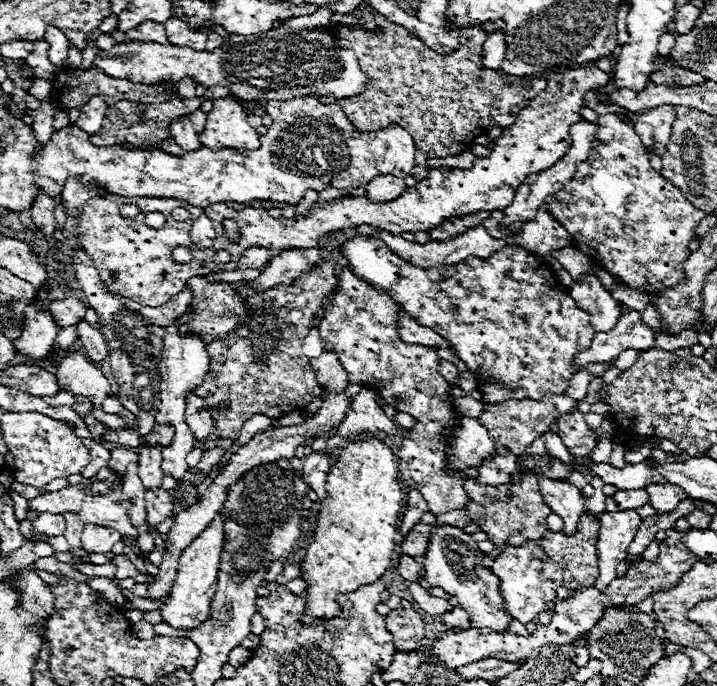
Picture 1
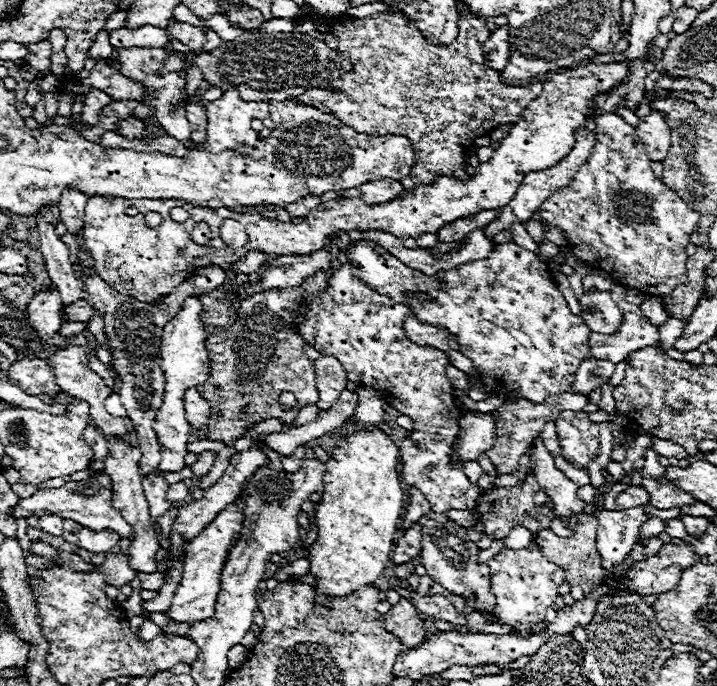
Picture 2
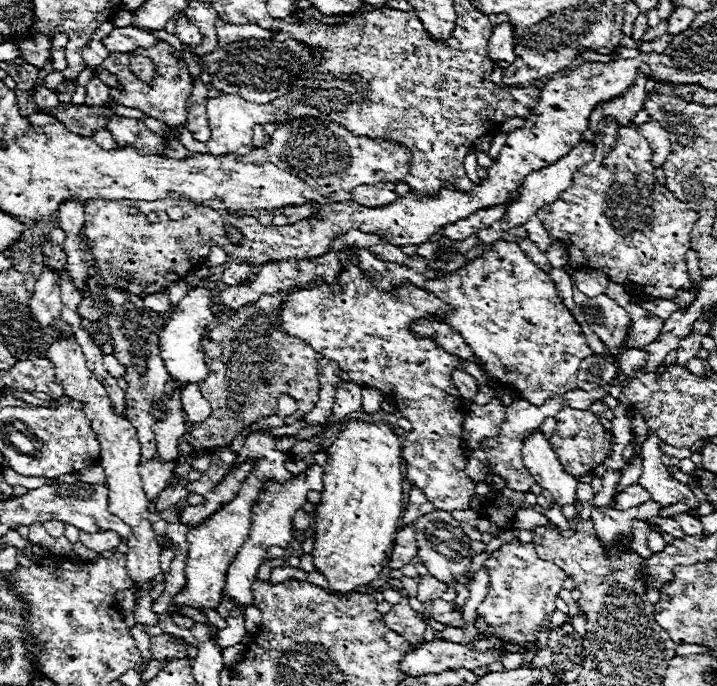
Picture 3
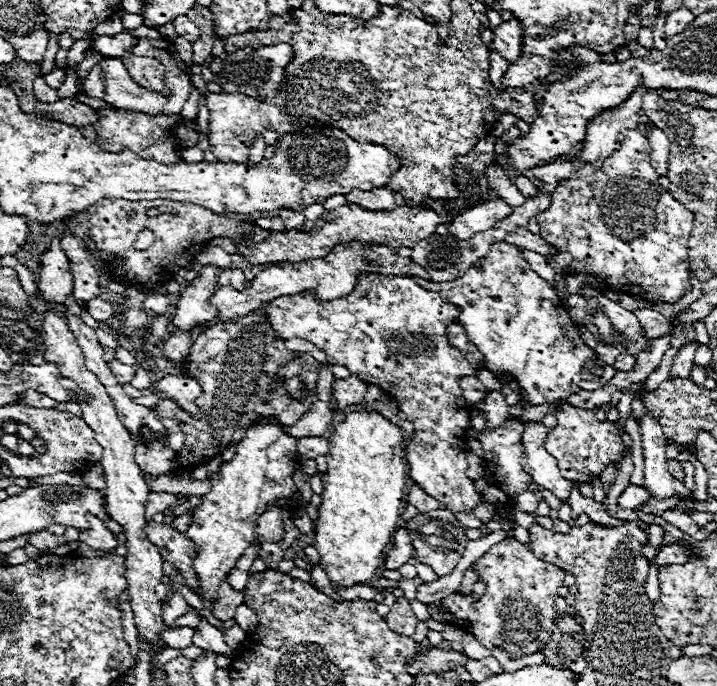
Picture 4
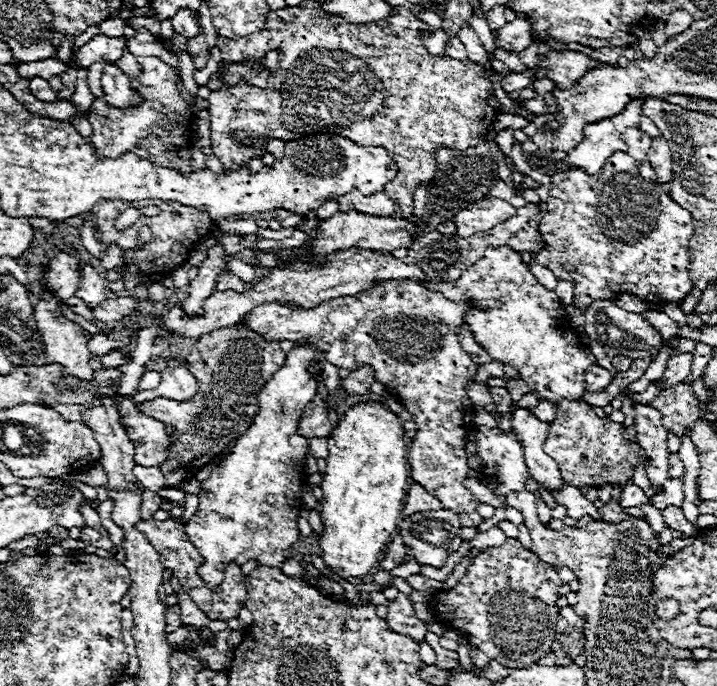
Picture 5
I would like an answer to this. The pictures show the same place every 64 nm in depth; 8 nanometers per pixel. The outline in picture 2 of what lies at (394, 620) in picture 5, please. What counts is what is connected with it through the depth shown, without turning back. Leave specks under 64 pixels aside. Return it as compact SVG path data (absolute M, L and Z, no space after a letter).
M402 598L396 606L392 606L392 610L388 614L384 614L384 628L392 634L396 634L404 646L408 648L416 648L420 646L426 638L426 626L414 626L414 622L424 622L420 618L420 612L414 608L414 604L406 598Z

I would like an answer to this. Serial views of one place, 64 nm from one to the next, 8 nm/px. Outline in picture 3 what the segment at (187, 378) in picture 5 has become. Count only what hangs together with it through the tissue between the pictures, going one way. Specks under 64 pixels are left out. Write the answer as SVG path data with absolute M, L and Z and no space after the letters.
M170 382L170 388L178 388L180 390L180 402L182 402L182 410L188 414L190 422L202 422L204 418L208 418L210 414L210 406L206 402L202 402L202 394L200 394L200 386L196 382L188 382L188 384L176 384Z

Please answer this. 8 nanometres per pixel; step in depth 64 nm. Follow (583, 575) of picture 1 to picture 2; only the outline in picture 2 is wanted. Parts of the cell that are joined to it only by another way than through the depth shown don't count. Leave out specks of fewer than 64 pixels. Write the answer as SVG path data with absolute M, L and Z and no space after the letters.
M580 514L578 516L578 522L576 522L576 528L574 528L574 534L564 538L564 536L556 536L550 528L544 528L540 530L536 536L534 536L534 542L536 546L540 548L542 556L548 558L550 562L556 562L564 572L566 572L566 580L572 584L572 586L580 586L584 590L584 594L588 596L594 588L598 586L606 586L606 584L612 584L616 582L616 578L620 578L616 572L614 572L614 578L610 580L604 580L606 578L606 570L602 568L602 558L596 550L596 518L592 514Z

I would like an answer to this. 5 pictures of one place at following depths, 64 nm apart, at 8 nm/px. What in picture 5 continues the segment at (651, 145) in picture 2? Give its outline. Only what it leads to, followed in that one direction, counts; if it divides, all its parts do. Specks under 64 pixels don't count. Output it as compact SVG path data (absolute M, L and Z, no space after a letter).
M654 138L652 148L648 150L648 162L656 172L656 180L660 184L672 180L672 152L664 138Z

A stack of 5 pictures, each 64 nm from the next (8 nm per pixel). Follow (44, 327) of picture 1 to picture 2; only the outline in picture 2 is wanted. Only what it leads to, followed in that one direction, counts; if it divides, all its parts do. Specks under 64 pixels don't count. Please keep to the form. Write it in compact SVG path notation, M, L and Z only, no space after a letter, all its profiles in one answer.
M56 286L42 288L28 304L28 318L42 340L52 338L62 324L62 300Z

